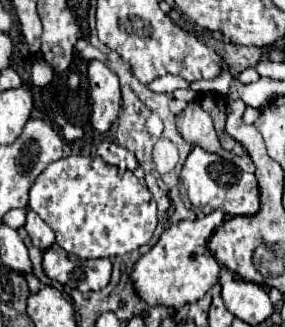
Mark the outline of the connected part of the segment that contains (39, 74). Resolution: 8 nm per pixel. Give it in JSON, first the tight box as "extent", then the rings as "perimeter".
{"extent":[31,59,54,87],"perimeter":[[[37,59],[33,63],[31,70],[31,83],[36,87],[45,87],[51,83],[54,77],[54,71],[43,61],[43,59]]]}

